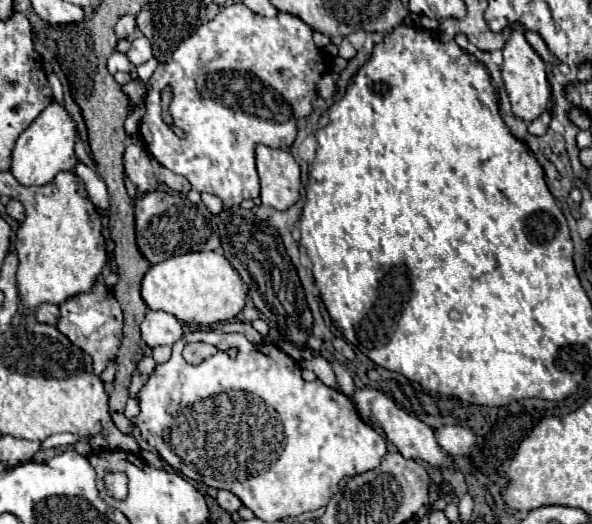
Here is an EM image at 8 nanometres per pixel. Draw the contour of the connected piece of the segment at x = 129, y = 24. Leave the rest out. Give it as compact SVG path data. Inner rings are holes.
M133 15L121 17L115 27L115 33L117 33L117 39L127 39L127 37L135 35L135 17Z

